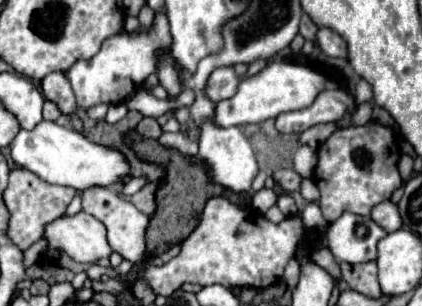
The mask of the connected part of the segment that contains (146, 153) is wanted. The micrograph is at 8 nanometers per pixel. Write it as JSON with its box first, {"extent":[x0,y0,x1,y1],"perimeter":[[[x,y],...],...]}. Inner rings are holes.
{"extent":[124,130,226,256],"perimeter":[[[130,130],[126,134],[124,142],[128,148],[132,148],[136,152],[136,156],[140,160],[154,162],[166,170],[166,178],[160,180],[160,186],[156,190],[156,212],[150,218],[146,238],[144,238],[146,240],[146,254],[148,256],[160,256],[172,244],[182,242],[196,228],[206,200],[212,196],[224,196],[226,190],[222,186],[216,186],[210,182],[210,176],[206,174],[202,162],[192,162],[192,158],[186,158],[186,156],[178,154],[176,150],[162,148],[156,140],[142,138]],[[180,214],[182,214],[182,224],[180,224]]]}

